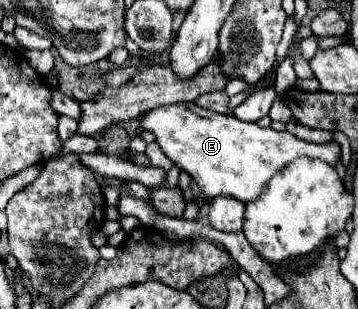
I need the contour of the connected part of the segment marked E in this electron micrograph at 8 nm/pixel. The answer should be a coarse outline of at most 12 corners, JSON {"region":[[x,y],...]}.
{"region":[[196,103],[140,115],[208,199],[256,199],[308,143]]}

